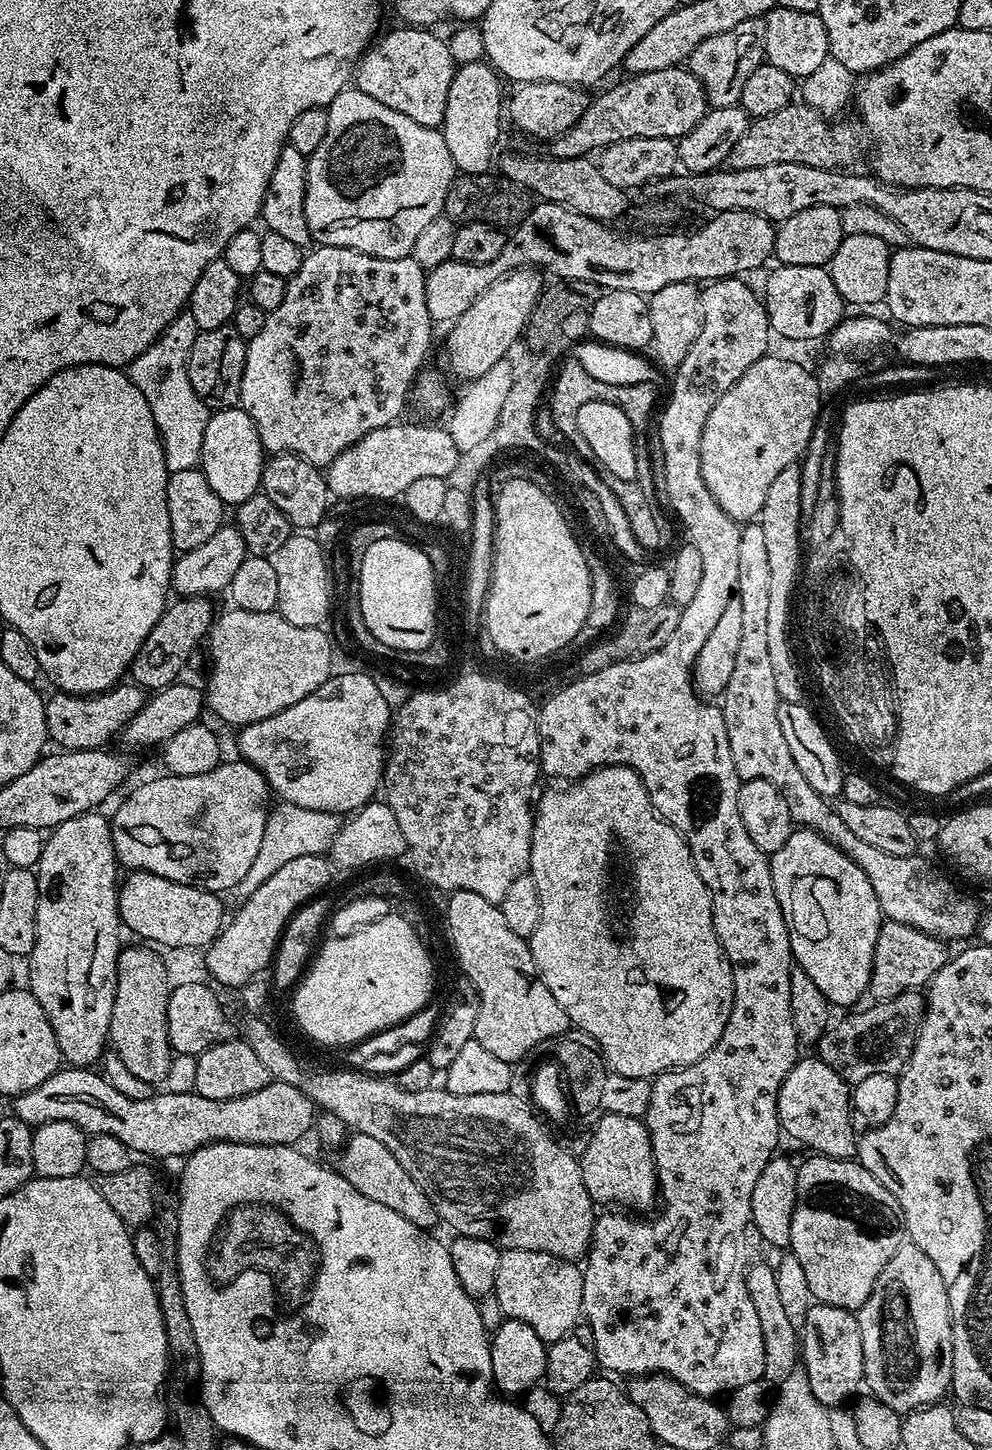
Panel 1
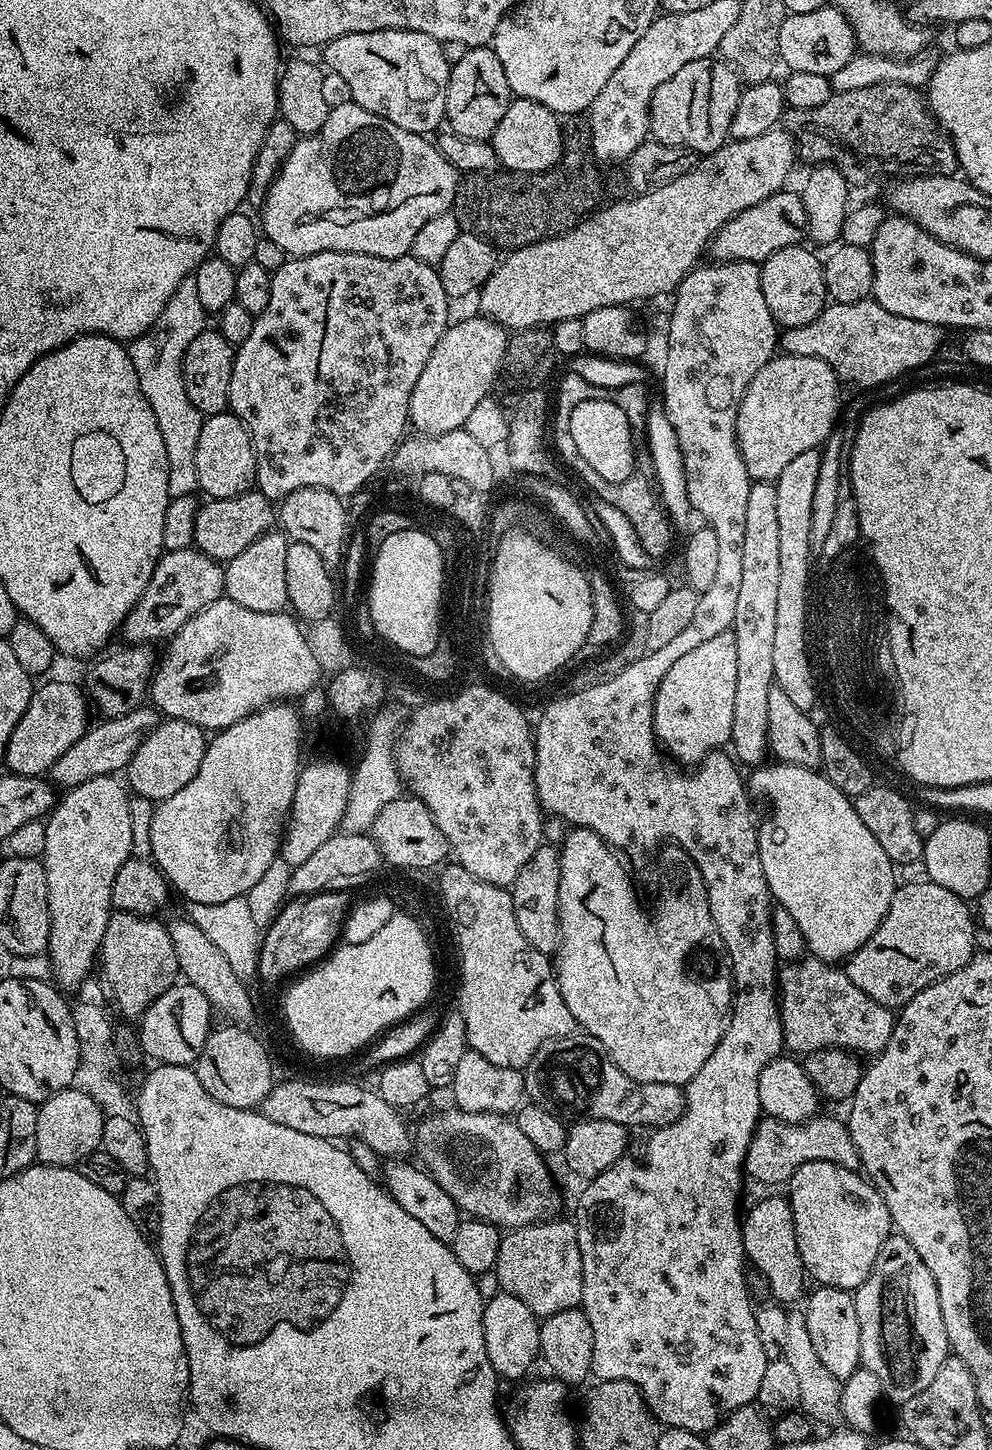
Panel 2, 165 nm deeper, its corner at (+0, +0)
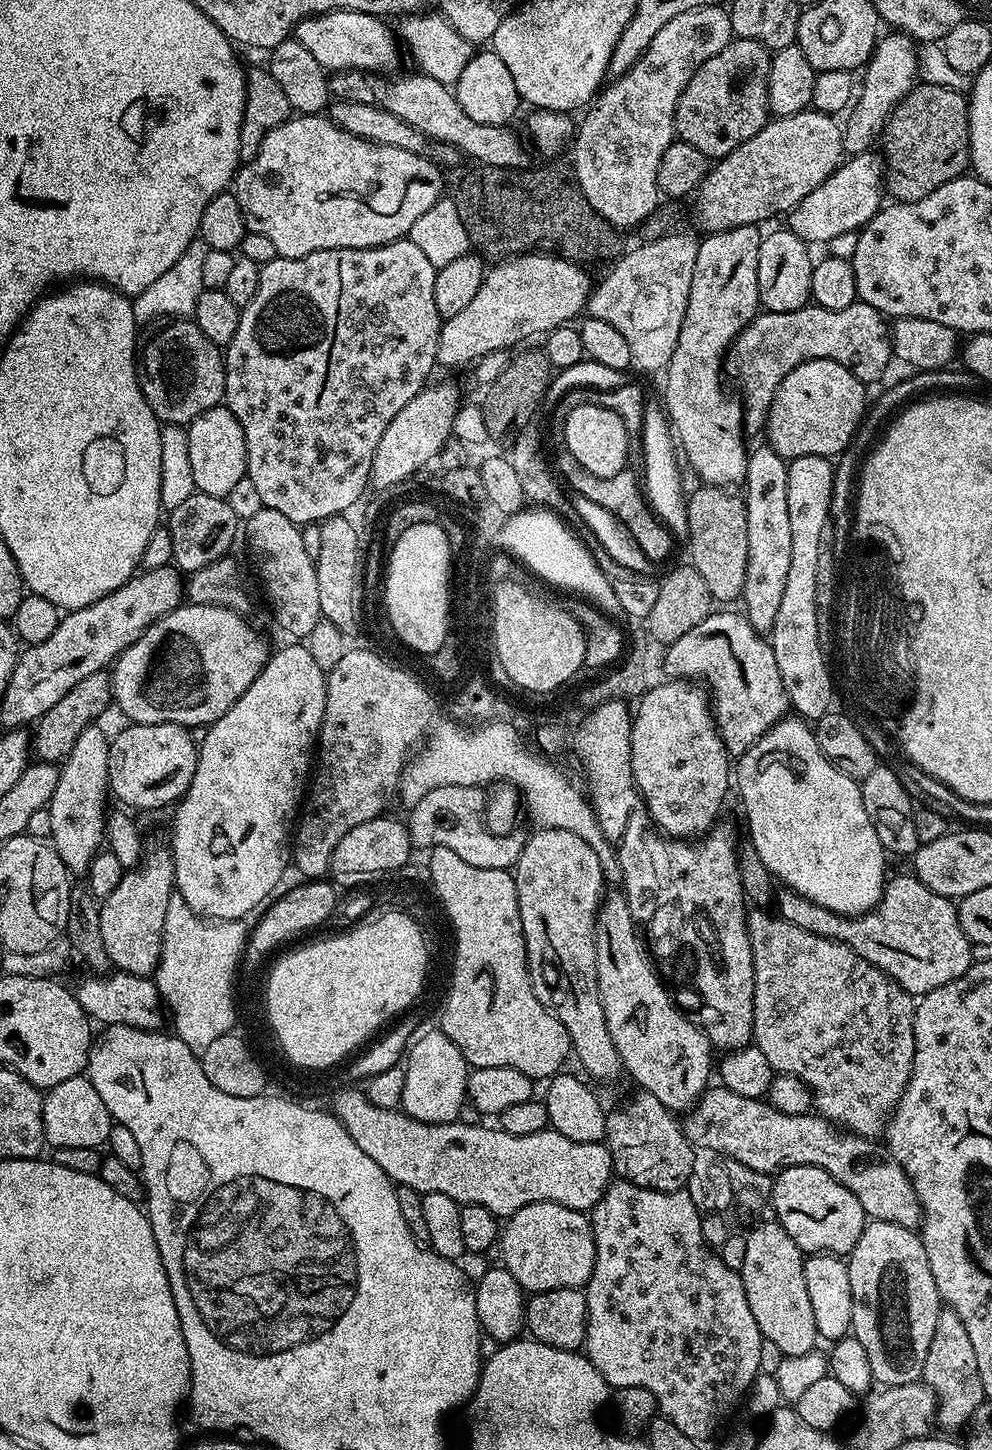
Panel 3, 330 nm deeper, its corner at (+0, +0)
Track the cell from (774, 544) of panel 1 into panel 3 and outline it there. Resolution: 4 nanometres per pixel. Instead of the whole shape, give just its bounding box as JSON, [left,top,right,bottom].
[770,454,835,722]

